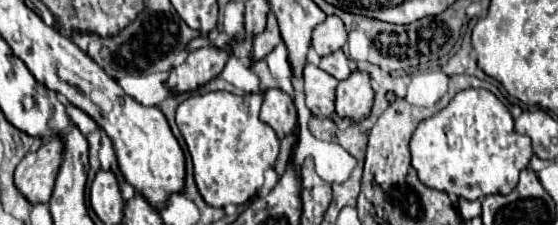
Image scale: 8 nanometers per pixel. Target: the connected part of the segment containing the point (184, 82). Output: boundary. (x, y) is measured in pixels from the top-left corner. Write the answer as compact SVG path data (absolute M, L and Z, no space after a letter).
M196 49L188 55L188 59L174 67L170 71L170 77L166 81L166 87L170 89L172 95L176 93L186 93L186 91L196 91L210 83L226 65L228 53L224 49Z

